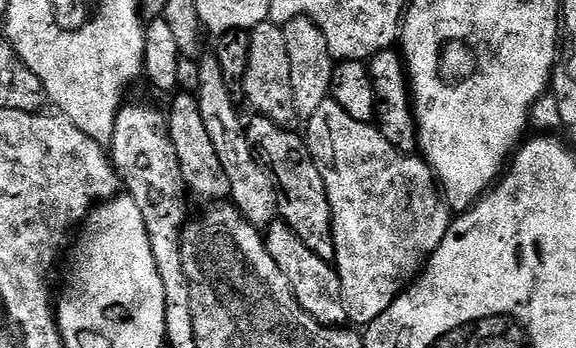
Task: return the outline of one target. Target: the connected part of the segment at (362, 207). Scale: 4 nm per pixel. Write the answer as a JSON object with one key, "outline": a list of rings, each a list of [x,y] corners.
{"outline":[[[333,98],[325,100],[305,121],[304,139],[328,190],[334,223],[334,257],[338,277],[344,286],[344,302],[348,306],[349,323],[368,326],[401,292],[415,283],[429,259],[444,242],[452,219],[452,209],[446,203],[433,170],[418,154],[396,150],[382,137],[374,124],[356,122],[352,114],[340,110]]]}

